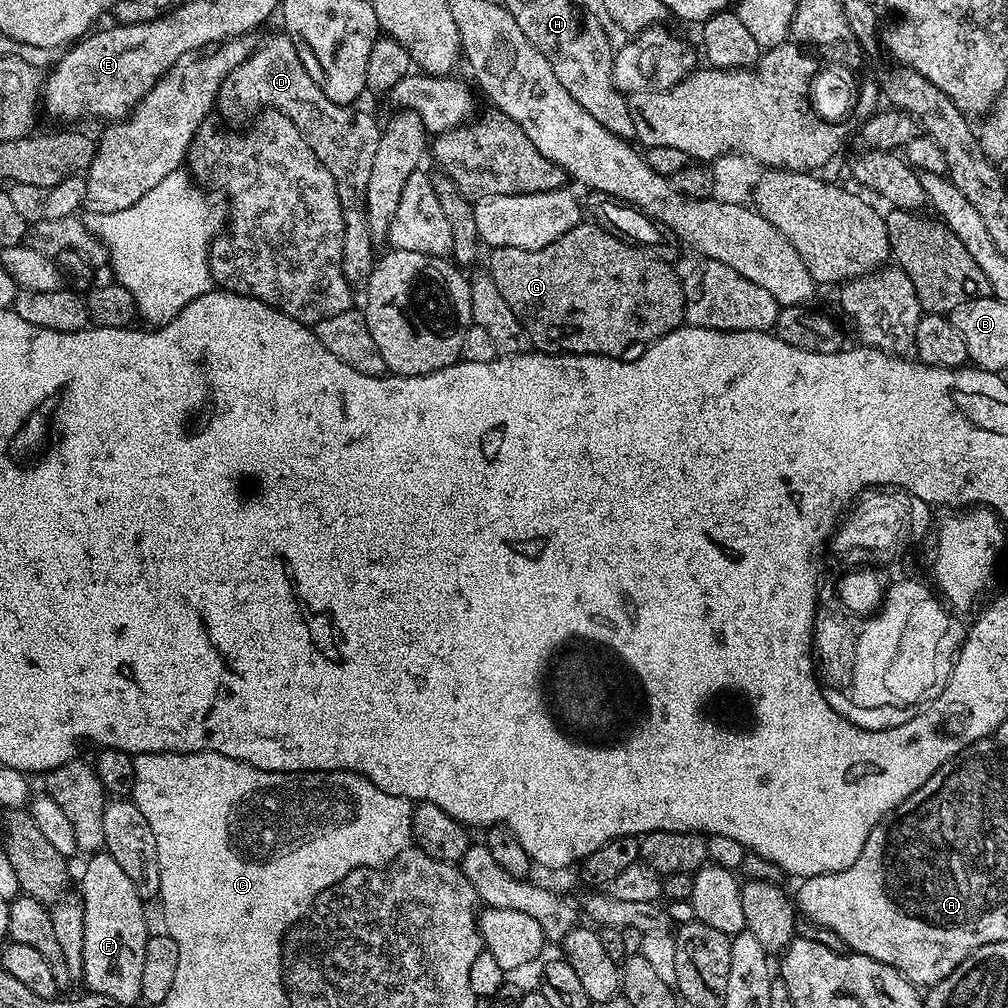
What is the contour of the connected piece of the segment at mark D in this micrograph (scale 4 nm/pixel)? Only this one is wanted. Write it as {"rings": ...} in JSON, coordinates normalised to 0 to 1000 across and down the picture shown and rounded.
{"rings":[[[289,35],[270,36],[259,44],[253,45],[252,51],[232,70],[227,71],[226,76],[218,80],[218,91],[214,94],[213,106],[226,119],[234,119],[238,115],[238,107],[242,111],[257,112],[259,109],[273,109],[284,113],[296,125],[300,134],[305,135],[308,149],[327,169],[327,173],[333,182],[337,203],[341,209],[341,240],[339,242],[339,268],[341,275],[345,277],[350,287],[357,288],[364,283],[369,263],[375,257],[372,250],[371,239],[367,236],[367,228],[361,211],[361,189],[363,181],[367,181],[367,165],[371,165],[371,153],[375,150],[375,141],[379,130],[378,124],[373,124],[373,119],[365,111],[356,111],[356,106],[336,103],[327,97],[323,97],[318,80],[313,74],[306,72],[300,57],[294,53],[296,44]]]}

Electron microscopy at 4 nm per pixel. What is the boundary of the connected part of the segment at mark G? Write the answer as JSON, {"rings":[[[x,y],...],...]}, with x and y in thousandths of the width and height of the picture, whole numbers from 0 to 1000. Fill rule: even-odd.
{"rings":[[[576,220],[570,222],[558,236],[546,240],[538,248],[523,250],[513,246],[489,246],[483,251],[484,266],[483,273],[488,275],[490,281],[494,284],[494,289],[498,291],[498,296],[502,296],[502,304],[510,308],[510,312],[518,319],[520,332],[524,334],[527,344],[538,349],[572,349],[573,351],[589,351],[590,353],[611,353],[618,347],[622,341],[642,342],[644,339],[659,333],[662,329],[668,329],[670,325],[676,324],[680,320],[679,315],[679,283],[677,281],[676,271],[671,271],[665,263],[659,258],[654,258],[651,254],[646,254],[646,249],[632,244],[630,241],[620,240],[607,231],[596,226],[590,220]]]}

